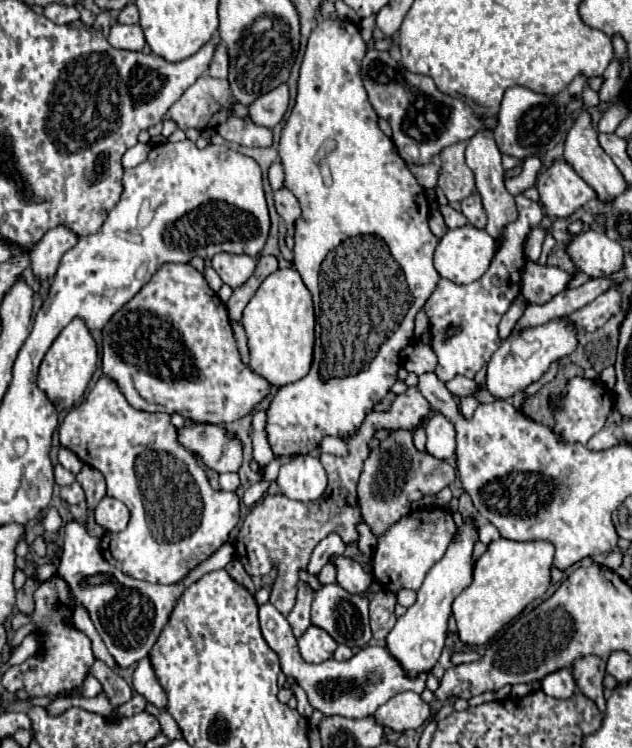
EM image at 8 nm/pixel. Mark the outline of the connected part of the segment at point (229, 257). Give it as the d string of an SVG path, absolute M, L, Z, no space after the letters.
M220 252L212 258L212 268L218 272L218 276L222 278L224 284L238 288L254 274L256 260L246 256L246 254Z

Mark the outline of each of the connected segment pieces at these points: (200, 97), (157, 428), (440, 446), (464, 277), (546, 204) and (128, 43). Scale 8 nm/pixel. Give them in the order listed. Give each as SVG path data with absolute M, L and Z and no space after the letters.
M200 76L174 104L172 108L166 112L166 120L176 122L176 126L180 130L188 130L188 128L196 128L196 130L206 130L206 128L216 128L218 124L226 122L230 116L238 116L238 118L246 118L248 116L248 108L244 104L240 104L230 90L228 80L222 78L212 78L212 76Z
M102 376L88 392L86 400L72 408L58 428L60 444L72 450L84 464L100 470L106 478L108 494L122 500L130 510L130 524L124 532L106 532L100 541L102 555L126 576L146 580L152 584L176 584L192 568L214 554L224 542L228 542L230 530L238 522L240 502L236 492L212 490L204 470L194 454L186 452L174 436L176 428L166 412L142 412L128 404L118 384L108 376Z
M434 414L432 418L426 420L424 428L426 428L426 434L428 434L426 450L434 458L442 458L442 460L452 458L454 452L456 452L456 430L454 430L454 424L446 416Z
M472 224L452 228L438 242L438 248L434 252L434 268L442 278L452 280L454 284L470 284L486 272L486 268L490 266L490 260L494 258L494 248L496 248L496 242L486 230L480 230Z
M556 160L538 174L536 188L544 214L552 220L572 216L582 204L596 198L596 192L574 172L566 160Z
M114 24L110 28L110 34L108 34L108 42L114 46L114 48L122 48L122 50L136 50L140 52L146 44L144 40L144 32L138 24L134 26L124 26L124 24Z

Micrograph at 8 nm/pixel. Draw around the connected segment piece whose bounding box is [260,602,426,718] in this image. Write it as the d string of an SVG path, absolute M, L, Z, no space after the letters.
M270 602L260 606L260 628L268 646L280 656L282 672L286 676L292 676L306 690L312 708L322 710L324 716L366 718L372 716L376 708L386 704L392 696L406 690L420 694L426 688L426 672L422 672L422 676L414 680L408 678L406 672L402 672L402 666L386 652L384 646L362 648L358 654L354 654L350 660L344 662L336 662L334 658L320 664L304 662L296 648L296 638L292 634L288 620Z

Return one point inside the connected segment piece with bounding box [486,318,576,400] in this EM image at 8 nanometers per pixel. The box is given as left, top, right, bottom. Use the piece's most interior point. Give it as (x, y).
(524, 357)

